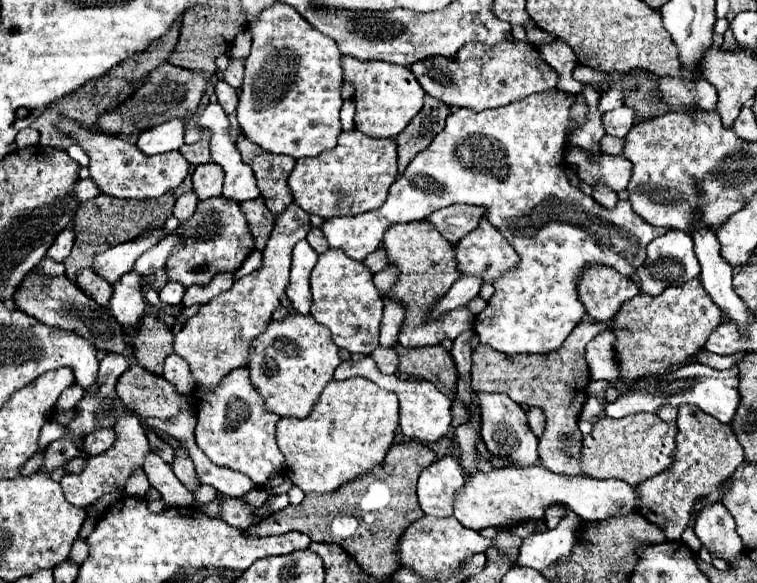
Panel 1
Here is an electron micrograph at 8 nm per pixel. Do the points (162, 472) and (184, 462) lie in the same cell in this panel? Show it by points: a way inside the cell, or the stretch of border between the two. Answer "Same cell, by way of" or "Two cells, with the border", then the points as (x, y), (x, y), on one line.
Two cells, with the border (171, 464), (174, 475), (176, 475), (176, 477), (190, 491), (194, 492)

